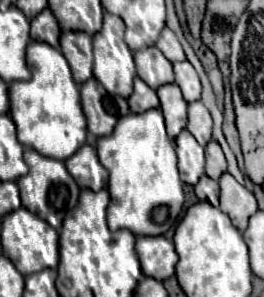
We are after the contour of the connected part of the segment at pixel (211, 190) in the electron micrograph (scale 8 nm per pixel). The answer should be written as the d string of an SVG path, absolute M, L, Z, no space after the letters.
M203 175L203 179L195 185L195 193L201 201L209 201L215 207L219 207L219 185L217 185L217 181L209 179L207 175Z

